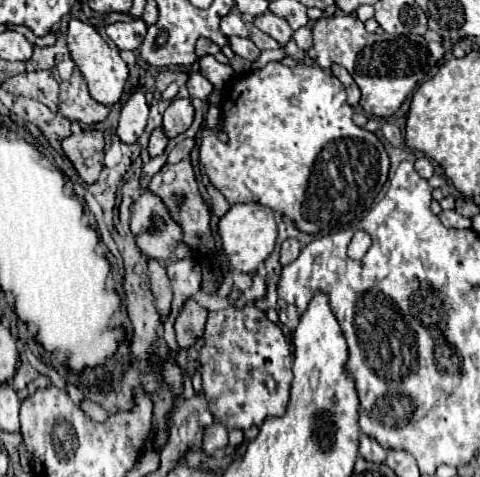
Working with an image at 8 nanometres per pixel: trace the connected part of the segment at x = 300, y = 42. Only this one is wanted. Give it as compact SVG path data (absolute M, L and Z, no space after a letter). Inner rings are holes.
M300 27L300 29L294 33L294 41L296 41L296 45L298 45L302 51L310 49L310 45L312 45L312 29L310 29L310 27Z

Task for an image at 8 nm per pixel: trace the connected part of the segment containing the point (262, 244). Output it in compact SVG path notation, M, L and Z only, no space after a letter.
M258 203L232 205L232 209L218 221L218 231L222 237L222 249L230 261L230 267L242 273L256 273L258 267L270 257L276 245L278 227L274 221L274 211Z

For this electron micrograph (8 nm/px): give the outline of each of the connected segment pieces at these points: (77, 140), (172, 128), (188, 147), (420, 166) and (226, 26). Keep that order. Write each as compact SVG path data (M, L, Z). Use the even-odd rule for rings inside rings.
M86 129L80 135L70 135L62 141L62 149L88 185L98 179L104 159L104 135L100 131Z
M174 99L164 113L164 133L172 139L182 135L194 121L194 107L190 99Z
M184 139L182 143L178 143L178 145L170 151L170 155L168 155L168 163L178 163L178 161L186 159L186 157L190 155L190 151L192 151L194 145L196 145L194 139Z
M420 157L420 159L416 161L416 171L418 171L418 175L420 175L422 179L430 179L430 177L434 175L434 165L432 165L430 159Z
M228 13L226 17L222 17L220 29L222 29L222 33L224 33L226 37L232 37L232 35L248 37L248 27L246 27L242 15L238 15L238 13Z

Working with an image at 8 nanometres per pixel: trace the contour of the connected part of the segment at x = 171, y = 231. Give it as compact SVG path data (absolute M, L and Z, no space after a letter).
M150 191L142 193L132 205L130 229L136 245L148 259L168 261L180 243L180 227L168 215L164 203Z

